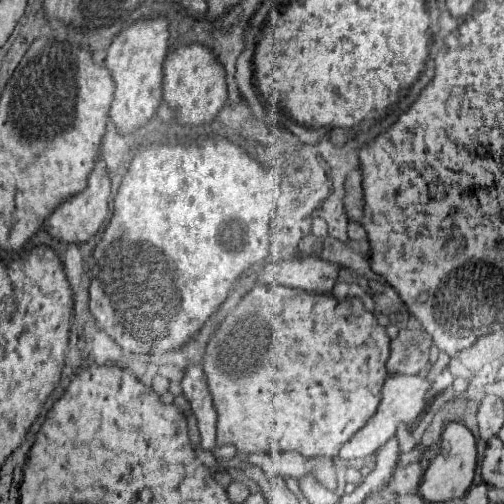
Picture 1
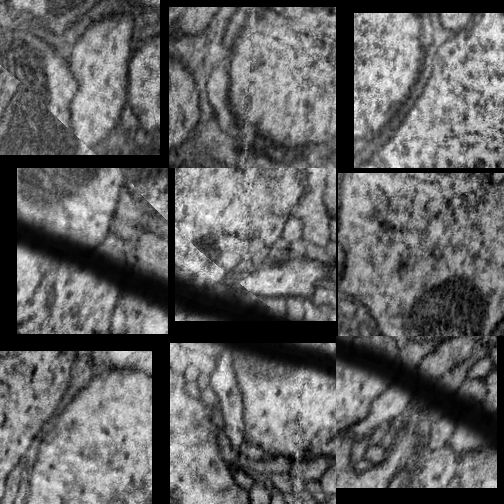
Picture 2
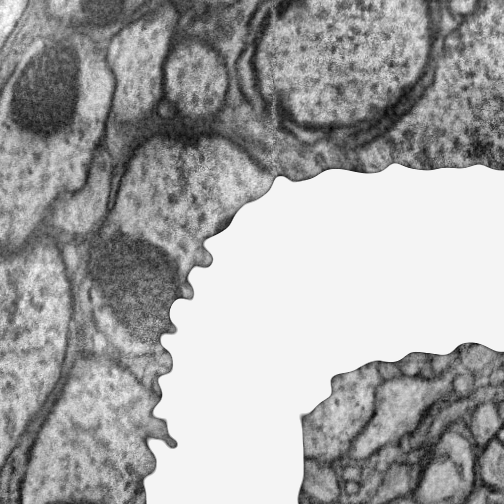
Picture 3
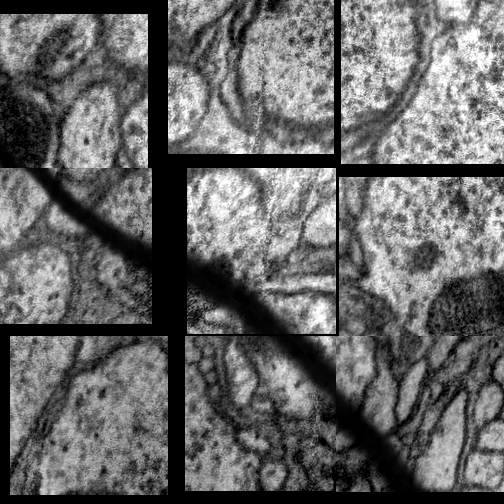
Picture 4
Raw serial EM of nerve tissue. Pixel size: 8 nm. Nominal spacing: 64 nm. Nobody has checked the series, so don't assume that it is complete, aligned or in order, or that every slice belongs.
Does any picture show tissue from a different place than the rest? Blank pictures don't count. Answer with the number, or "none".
none

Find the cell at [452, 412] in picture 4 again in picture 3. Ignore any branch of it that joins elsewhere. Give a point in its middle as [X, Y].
[447, 481]

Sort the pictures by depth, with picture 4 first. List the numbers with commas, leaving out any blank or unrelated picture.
4, 2, 1, 3

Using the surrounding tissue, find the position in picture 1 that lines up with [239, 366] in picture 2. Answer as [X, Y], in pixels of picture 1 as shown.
[207, 378]

